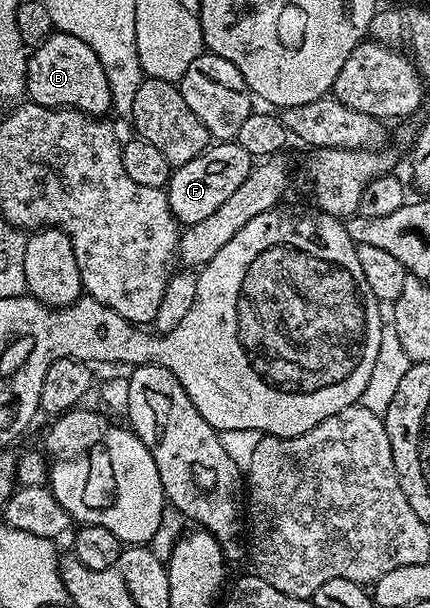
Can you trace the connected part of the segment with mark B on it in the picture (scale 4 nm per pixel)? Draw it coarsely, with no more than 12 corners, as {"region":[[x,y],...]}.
{"region":[[54,32],[32,47],[28,101],[110,113],[99,56]]}

